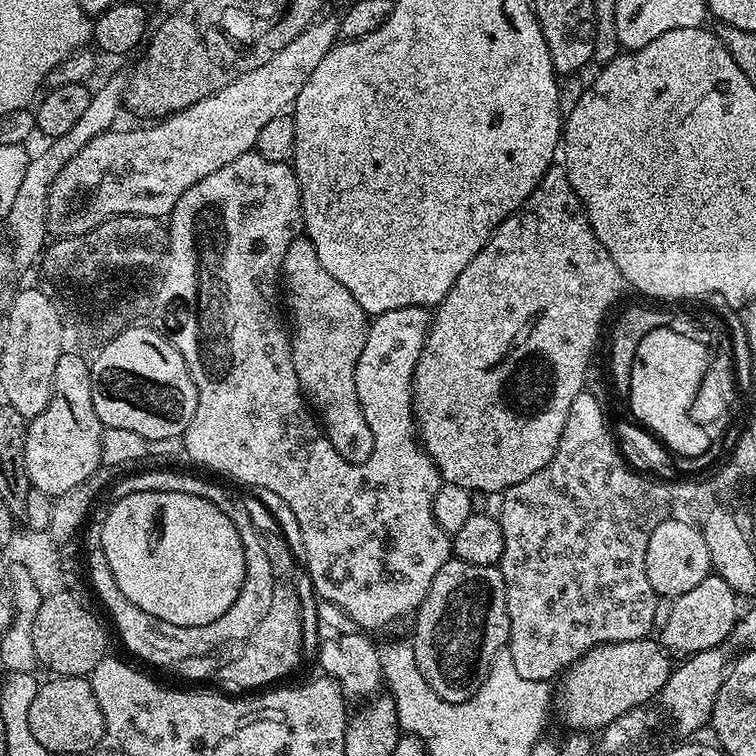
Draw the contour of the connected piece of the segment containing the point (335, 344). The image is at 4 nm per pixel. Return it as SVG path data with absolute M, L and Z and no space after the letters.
M304 234L296 236L294 242L290 242L290 250L286 250L282 288L288 291L286 312L290 317L292 361L298 374L300 391L314 409L322 431L334 450L338 450L338 454L351 464L366 462L378 436L370 423L369 413L367 416L360 405L356 367L368 347L369 313L364 312L362 306L354 302L354 294L350 294L350 290L339 284L328 273L326 266L318 262L318 250L314 250Z

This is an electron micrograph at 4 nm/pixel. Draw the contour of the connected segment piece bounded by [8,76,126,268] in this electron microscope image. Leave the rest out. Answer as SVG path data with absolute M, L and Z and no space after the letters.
M112 76L100 89L95 89L90 98L90 106L86 106L86 110L78 118L78 122L74 122L74 127L66 130L66 134L55 137L51 141L52 144L45 152L40 152L29 159L28 165L20 173L20 185L18 186L18 194L10 197L12 204L8 208L8 236L12 239L10 243L10 256L20 268L28 268L32 263L41 259L42 253L46 247L46 241L49 239L48 230L48 196L52 193L54 182L58 178L58 174L66 166L66 162L70 162L70 158L74 158L74 154L78 154L78 150L82 150L82 146L86 146L86 142L90 142L90 138L98 138L98 134L109 131L113 127L112 124L116 120L116 115L120 112L120 104L126 100L126 80L125 77Z

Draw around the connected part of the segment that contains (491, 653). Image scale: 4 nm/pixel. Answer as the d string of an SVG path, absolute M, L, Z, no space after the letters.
M450 558L434 574L426 598L414 613L416 629L412 632L410 643L417 668L433 690L450 703L462 703L479 690L490 673L491 663L499 651L507 649L510 638L510 614L506 610L506 586L496 566L478 566L470 562Z

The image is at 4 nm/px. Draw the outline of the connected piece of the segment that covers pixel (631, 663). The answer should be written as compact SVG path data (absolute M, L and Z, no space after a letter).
M656 638L600 644L564 669L558 680L560 693L554 696L555 711L560 711L566 729L595 733L595 728L603 730L622 714L645 707L647 700L655 701L673 667L673 657Z

